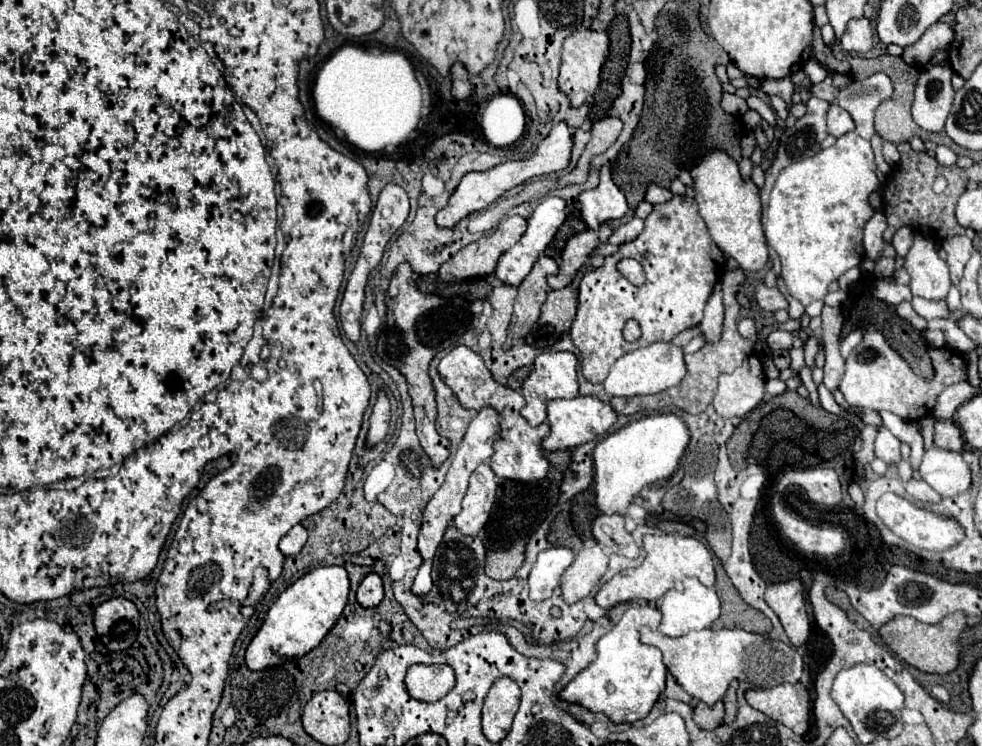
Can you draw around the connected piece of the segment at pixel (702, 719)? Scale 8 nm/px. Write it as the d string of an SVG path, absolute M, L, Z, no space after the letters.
M698 702L694 706L694 722L702 728L702 730L714 730L722 724L724 718L724 704L716 702L714 706L708 706L704 702Z

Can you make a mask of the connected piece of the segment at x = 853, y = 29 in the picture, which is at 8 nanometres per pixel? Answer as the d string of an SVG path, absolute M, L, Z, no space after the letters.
M866 18L850 22L846 34L842 36L840 46L846 52L858 52L858 54L864 54L864 52L872 50L874 44L872 44L872 26L870 26L870 22Z

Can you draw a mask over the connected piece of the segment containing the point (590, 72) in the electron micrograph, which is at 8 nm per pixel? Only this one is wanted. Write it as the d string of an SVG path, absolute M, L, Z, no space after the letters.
M588 26L578 28L574 34L570 34L564 40L564 60L560 66L560 90L568 94L570 104L574 108L580 108L582 104L594 103L594 92L598 90L600 84L600 70L608 58L608 46L610 46L610 38L606 32L594 32Z

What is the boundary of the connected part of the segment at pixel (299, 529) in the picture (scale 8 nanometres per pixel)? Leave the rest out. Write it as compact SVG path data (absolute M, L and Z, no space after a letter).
M296 524L280 542L280 550L286 554L286 556L294 556L302 550L302 546L306 544L308 540L308 532L302 524Z

